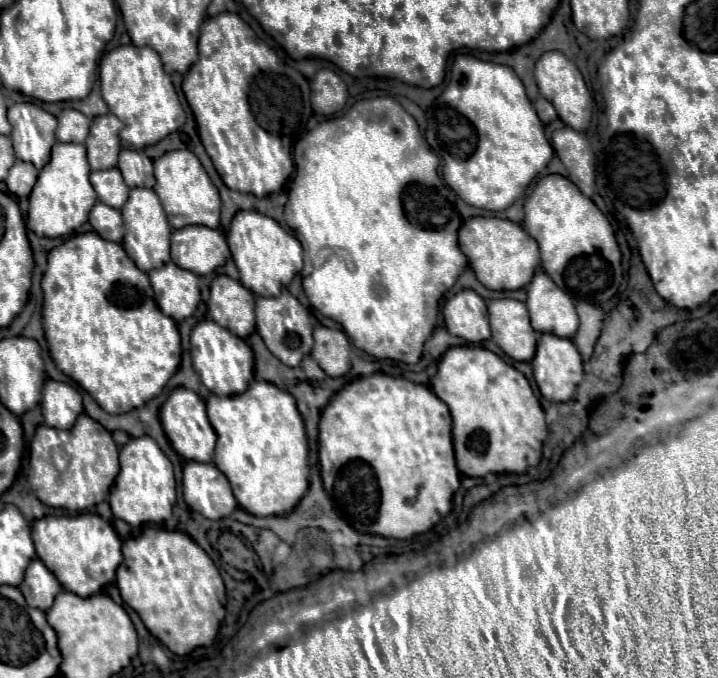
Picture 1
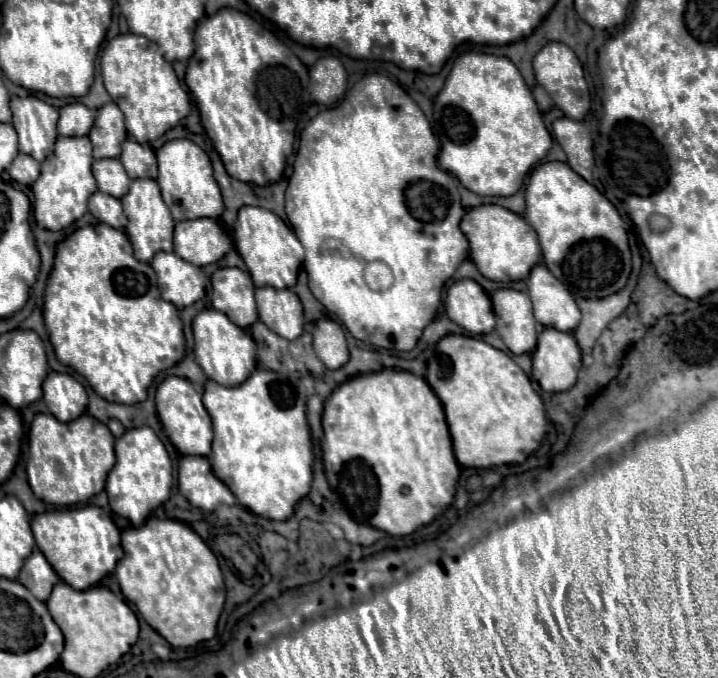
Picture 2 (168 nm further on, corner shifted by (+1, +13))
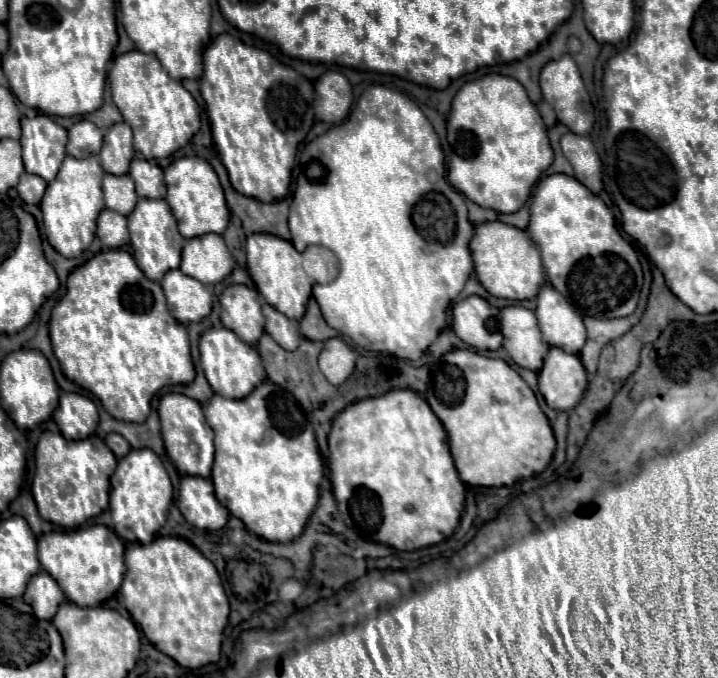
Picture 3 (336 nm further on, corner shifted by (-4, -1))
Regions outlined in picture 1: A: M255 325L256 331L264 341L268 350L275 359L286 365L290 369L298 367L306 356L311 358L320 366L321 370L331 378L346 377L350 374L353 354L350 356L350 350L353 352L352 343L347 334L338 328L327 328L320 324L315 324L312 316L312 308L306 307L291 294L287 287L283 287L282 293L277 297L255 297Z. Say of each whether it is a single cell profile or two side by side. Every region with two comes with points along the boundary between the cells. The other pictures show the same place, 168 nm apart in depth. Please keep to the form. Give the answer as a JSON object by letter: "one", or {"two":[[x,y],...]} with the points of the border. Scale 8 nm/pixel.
{"A":{"two":[[314,323],[312,327],[311,354]]}}

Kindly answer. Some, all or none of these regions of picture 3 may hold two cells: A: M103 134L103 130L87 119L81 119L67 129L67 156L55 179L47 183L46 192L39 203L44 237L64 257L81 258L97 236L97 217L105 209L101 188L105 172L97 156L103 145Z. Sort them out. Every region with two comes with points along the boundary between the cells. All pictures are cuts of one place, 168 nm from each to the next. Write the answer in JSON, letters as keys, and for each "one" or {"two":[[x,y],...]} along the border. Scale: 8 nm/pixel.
{"A":{"two":[[67,155],[70,154],[77,158],[84,158],[89,154],[96,155]]}}

